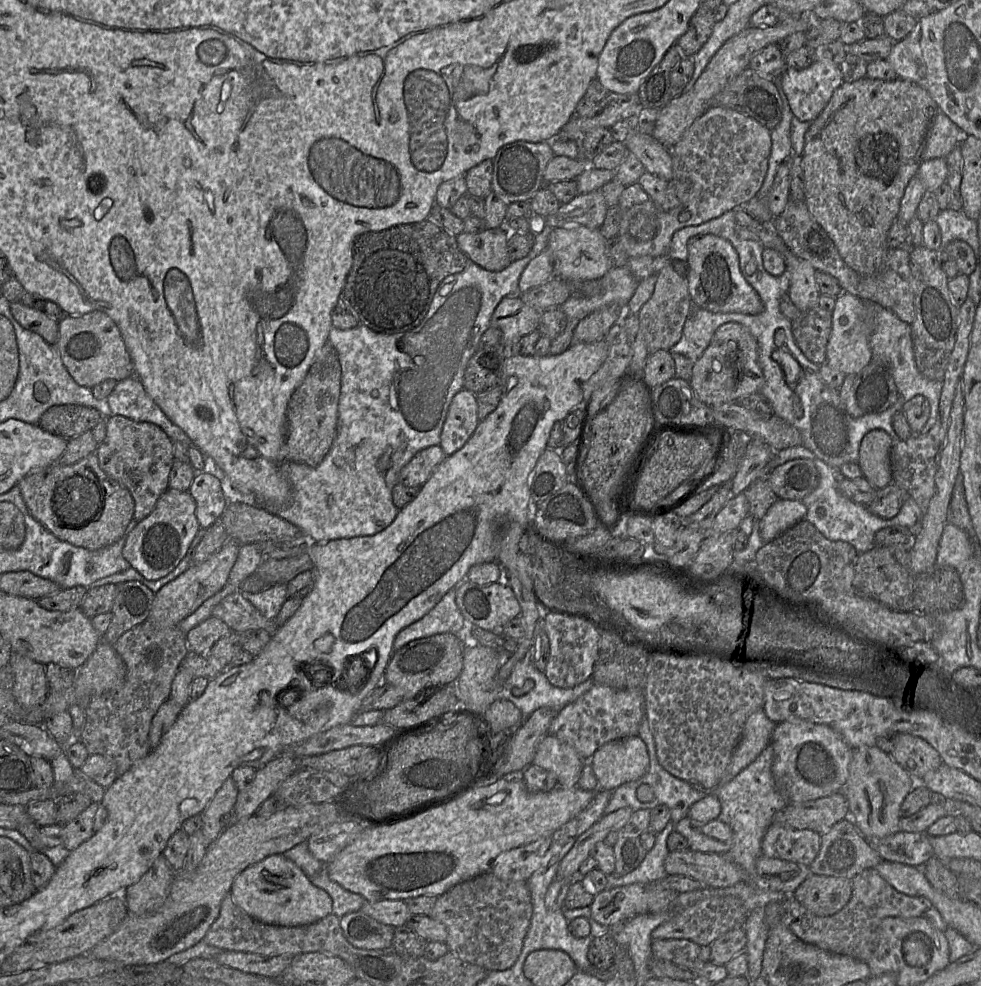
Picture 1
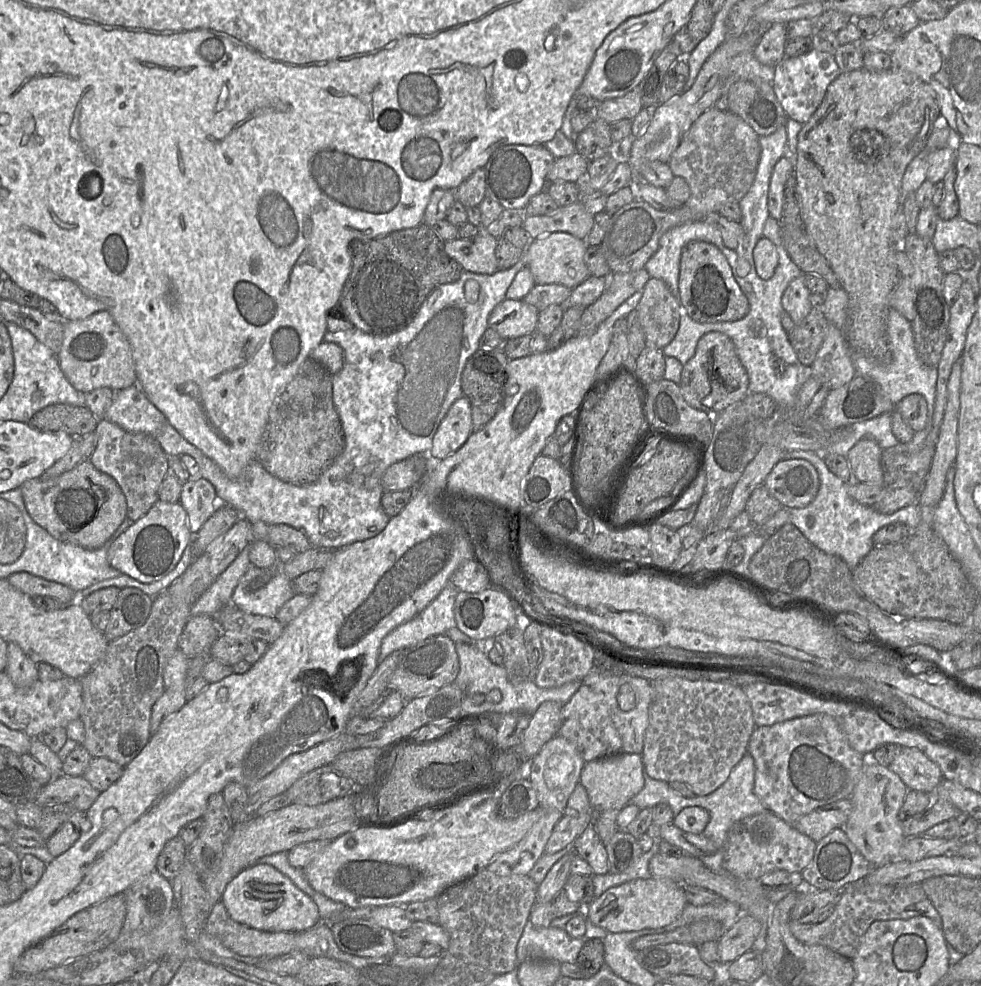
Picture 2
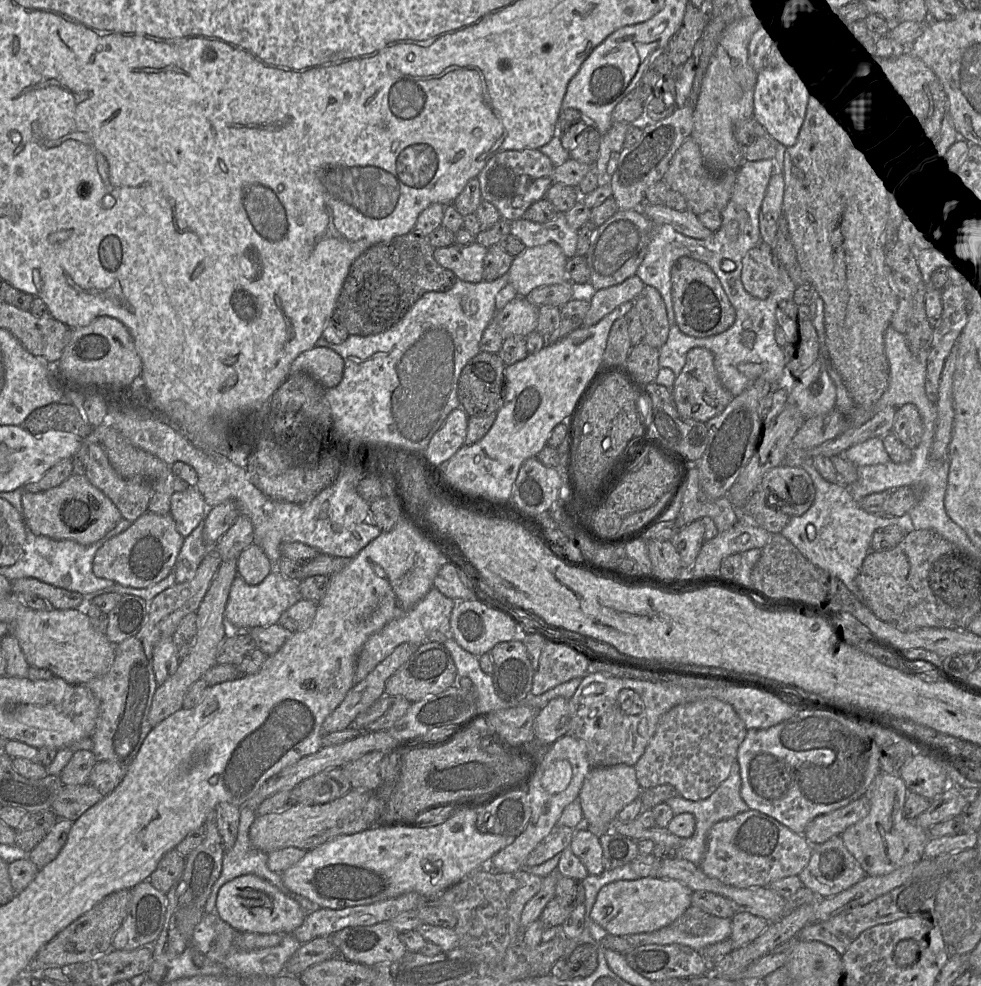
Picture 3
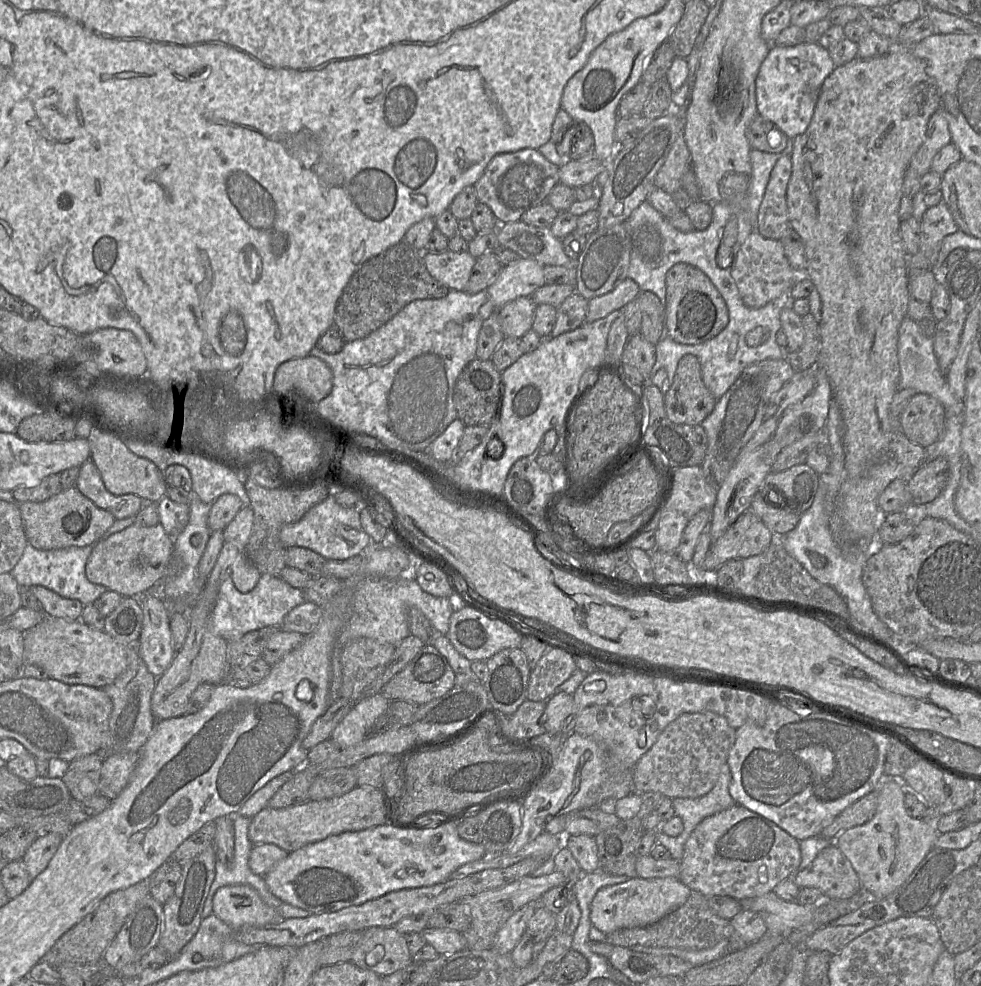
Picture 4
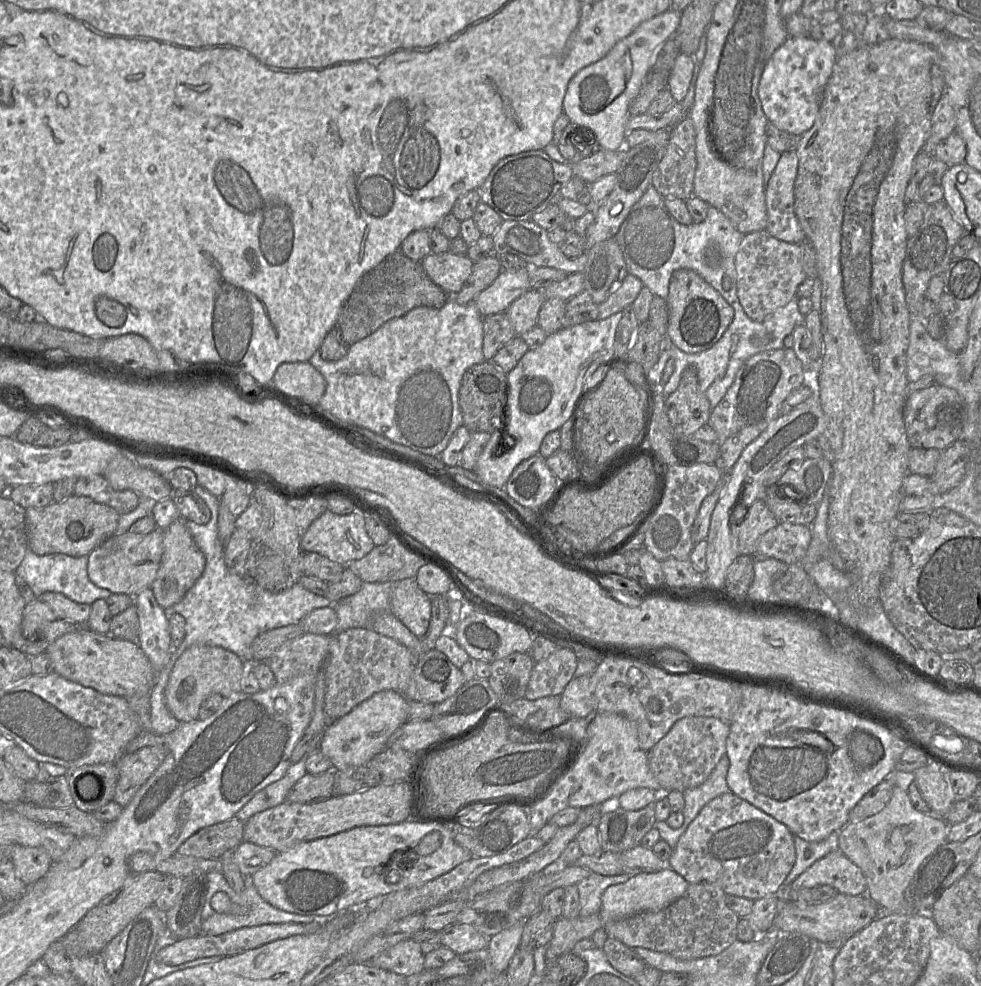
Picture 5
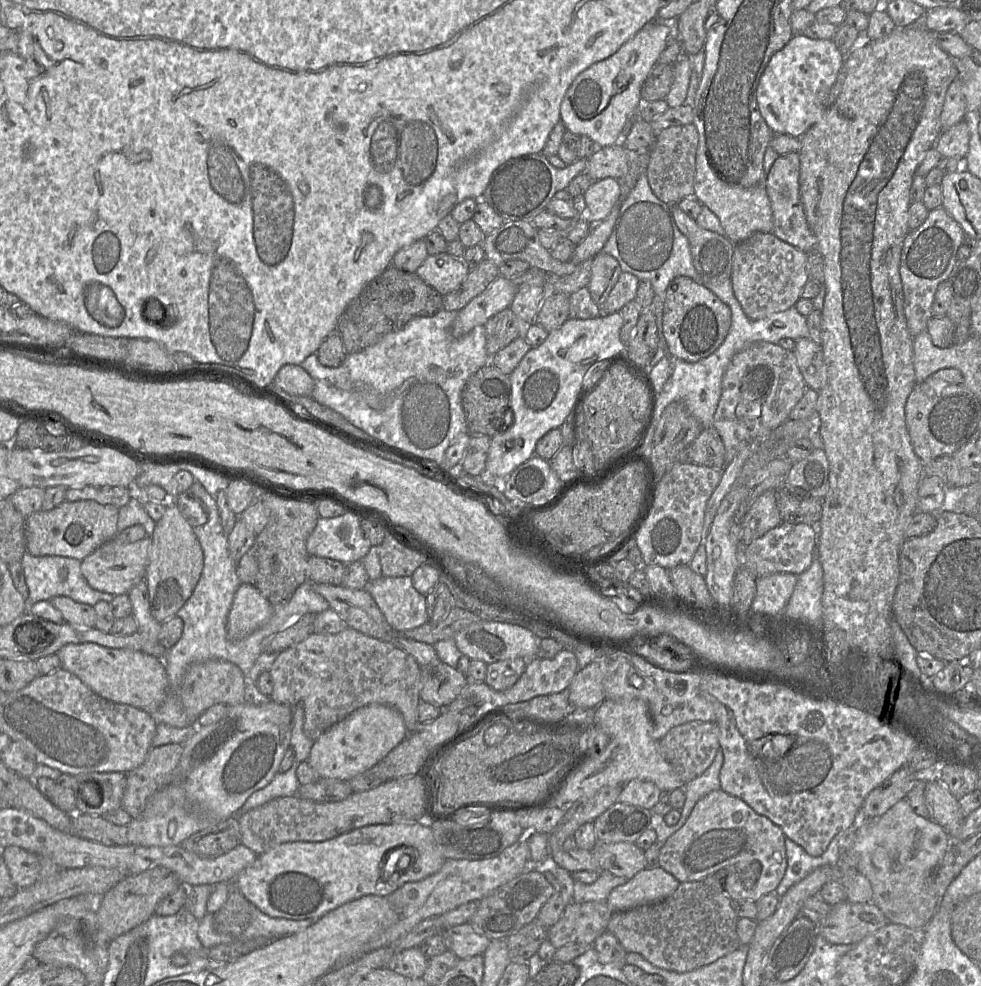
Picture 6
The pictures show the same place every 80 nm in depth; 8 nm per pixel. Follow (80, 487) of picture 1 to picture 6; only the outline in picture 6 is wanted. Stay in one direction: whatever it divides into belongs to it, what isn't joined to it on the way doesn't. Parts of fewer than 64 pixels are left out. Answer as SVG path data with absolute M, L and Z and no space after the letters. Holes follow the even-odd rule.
M94 500L63 501L51 510L39 510L26 517L26 551L33 556L57 555L83 560L102 544L117 535L119 508L113 505L101 505Z

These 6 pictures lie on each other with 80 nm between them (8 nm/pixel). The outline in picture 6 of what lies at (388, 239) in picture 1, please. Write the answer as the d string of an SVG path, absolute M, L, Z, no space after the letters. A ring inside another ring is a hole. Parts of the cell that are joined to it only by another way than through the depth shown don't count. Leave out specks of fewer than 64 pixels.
M391 264L367 282L345 307L337 329L346 354L353 354L374 345L386 334L400 330L415 317L427 317L442 309L442 295L426 284L416 272L405 272Z

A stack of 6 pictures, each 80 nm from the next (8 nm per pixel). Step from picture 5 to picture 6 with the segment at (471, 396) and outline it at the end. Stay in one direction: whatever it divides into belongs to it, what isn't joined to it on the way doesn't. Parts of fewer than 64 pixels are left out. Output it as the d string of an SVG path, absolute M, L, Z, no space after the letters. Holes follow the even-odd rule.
M491 363L473 373L461 391L461 403L464 410L468 433L492 437L500 432L509 420L511 384L508 375L503 374Z

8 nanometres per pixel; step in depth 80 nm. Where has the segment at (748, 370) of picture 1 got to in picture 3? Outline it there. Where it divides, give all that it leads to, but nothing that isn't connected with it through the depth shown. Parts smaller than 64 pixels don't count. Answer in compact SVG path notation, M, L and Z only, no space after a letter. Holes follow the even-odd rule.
M706 348L691 349L680 374L671 389L678 413L689 418L707 423L711 418L724 411L734 396L722 384L714 365L714 355Z

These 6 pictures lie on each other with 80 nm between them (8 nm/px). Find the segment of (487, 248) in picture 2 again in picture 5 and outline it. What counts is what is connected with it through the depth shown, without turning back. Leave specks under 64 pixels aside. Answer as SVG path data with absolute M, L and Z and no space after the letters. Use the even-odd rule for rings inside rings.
M451 252L428 254L421 260L427 276L448 295L458 293L472 272L473 262L467 255Z

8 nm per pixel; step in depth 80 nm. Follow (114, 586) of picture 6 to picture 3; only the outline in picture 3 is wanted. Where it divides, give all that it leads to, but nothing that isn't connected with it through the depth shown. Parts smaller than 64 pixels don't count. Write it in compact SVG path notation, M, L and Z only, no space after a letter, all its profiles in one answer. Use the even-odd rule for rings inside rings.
M146 512L126 531L109 539L97 550L93 559L93 574L122 586L149 588L172 572L183 542L184 537L177 531L170 513L158 515Z

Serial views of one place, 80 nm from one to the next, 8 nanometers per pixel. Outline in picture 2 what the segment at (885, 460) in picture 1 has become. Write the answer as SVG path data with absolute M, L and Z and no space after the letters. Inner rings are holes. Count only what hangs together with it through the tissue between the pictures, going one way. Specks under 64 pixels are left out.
M860 440L846 456L853 481L884 487L882 453L882 448L875 440Z

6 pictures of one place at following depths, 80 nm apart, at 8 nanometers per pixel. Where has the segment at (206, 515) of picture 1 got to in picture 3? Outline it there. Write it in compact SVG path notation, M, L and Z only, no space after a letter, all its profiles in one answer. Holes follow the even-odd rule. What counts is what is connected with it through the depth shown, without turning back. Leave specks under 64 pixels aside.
M188 486L181 492L174 492L170 499L170 515L176 529L184 538L205 519L208 507L196 486Z

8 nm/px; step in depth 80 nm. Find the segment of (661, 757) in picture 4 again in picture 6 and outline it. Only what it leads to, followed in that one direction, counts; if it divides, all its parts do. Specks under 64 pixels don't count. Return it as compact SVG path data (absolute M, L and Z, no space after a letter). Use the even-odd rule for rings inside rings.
M691 721L680 724L659 741L661 754L685 784L709 768L719 748L719 728L714 722Z

